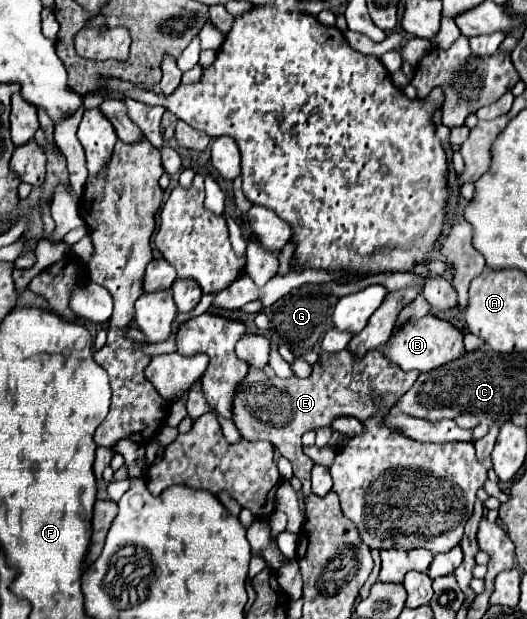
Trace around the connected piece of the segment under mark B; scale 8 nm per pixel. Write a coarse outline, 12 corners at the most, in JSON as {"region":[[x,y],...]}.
{"region":[[427,314],[403,324],[383,352],[429,372],[465,354],[463,330]]}

